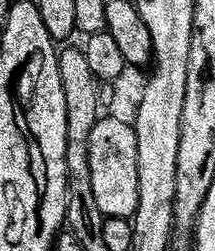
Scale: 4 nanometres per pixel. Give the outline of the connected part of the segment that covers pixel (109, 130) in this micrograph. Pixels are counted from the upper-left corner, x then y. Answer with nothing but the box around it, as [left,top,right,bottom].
[88,114,136,217]

